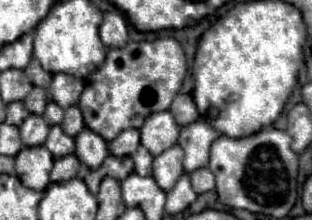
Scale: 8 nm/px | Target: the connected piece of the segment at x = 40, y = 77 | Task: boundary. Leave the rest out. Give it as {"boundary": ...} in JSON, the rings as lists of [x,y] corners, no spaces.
{"boundary":[[[32,58],[32,62],[28,64],[28,68],[26,68],[24,72],[28,74],[28,78],[30,78],[30,82],[32,82],[34,86],[48,88],[48,86],[50,86],[50,82],[52,82],[52,74],[50,74],[50,72],[46,72],[46,70],[40,66],[40,62],[38,62],[36,58]]]}

